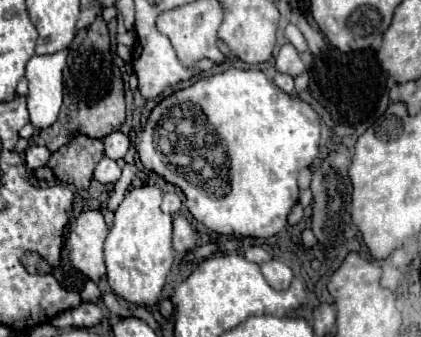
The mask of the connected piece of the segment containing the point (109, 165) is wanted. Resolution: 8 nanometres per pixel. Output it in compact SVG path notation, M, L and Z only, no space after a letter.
M102 157L100 163L96 165L94 169L94 179L100 181L102 185L108 185L108 183L116 183L120 179L120 167L116 165L114 159L108 159L108 157Z

